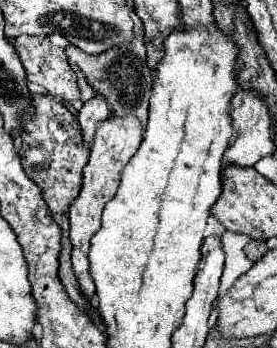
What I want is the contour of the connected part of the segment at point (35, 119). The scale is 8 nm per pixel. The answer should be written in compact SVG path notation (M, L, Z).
M34 94L32 106L34 106L34 114L26 110L22 112L22 134L20 134L22 166L28 178L32 178L42 188L42 196L50 208L50 214L62 228L62 250L58 256L60 282L76 306L82 306L86 312L94 312L94 308L86 304L86 300L82 300L82 294L78 292L78 282L74 280L74 272L70 272L70 240L68 240L68 216L66 216L68 206L82 188L82 168L86 166L90 152L88 146L82 144L82 134L76 116L70 114L64 104L56 102L50 94Z

